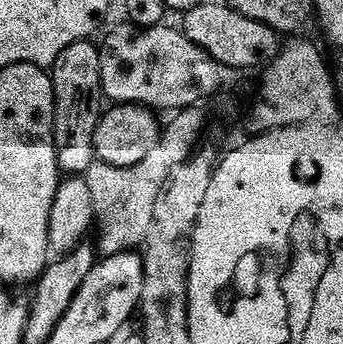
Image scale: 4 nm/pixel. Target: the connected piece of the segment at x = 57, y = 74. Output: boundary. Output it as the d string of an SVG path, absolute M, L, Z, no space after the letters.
M78 40L60 54L56 62L51 65L50 73L54 88L54 149L58 155L58 166L67 177L78 178L96 163L94 139L96 126L101 120L100 100L103 101L104 98L102 56L99 45L90 40Z

